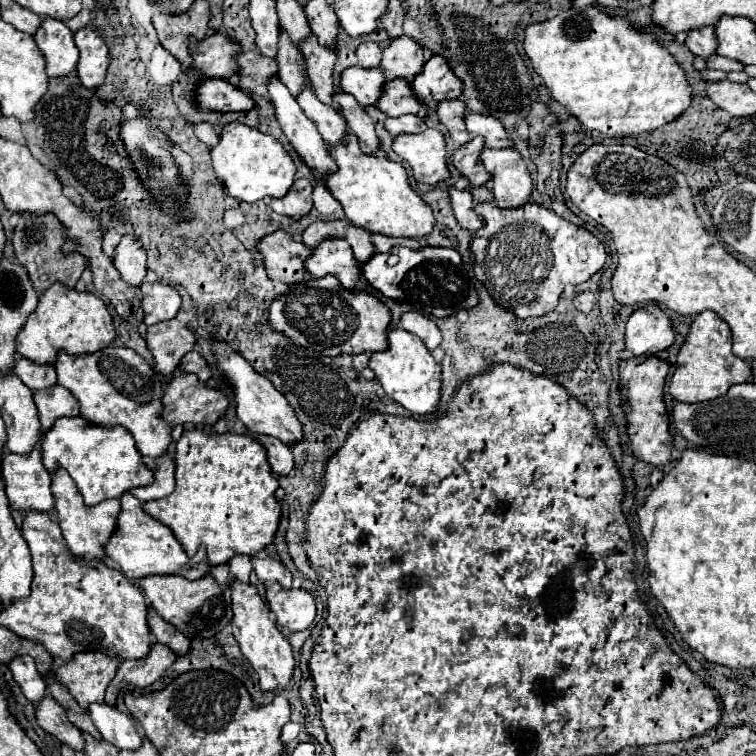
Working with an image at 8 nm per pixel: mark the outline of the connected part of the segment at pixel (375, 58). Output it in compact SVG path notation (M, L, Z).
M367 41L367 43L361 43L357 47L357 59L359 59L359 65L361 67L379 67L381 63L381 47L373 41Z

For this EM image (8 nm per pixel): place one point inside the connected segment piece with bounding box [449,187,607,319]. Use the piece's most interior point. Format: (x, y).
(565, 254)

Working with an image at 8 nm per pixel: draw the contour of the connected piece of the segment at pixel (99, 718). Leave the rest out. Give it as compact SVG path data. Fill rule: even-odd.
M93 703L89 707L89 717L93 719L97 731L103 735L103 739L117 749L127 749L127 751L137 751L141 747L143 737L135 729L135 721L131 715L121 713L117 707L109 705L99 705Z

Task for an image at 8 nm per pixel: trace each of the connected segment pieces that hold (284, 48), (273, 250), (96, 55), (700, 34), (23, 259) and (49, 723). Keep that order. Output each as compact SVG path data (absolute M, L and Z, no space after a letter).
M281 31L281 37L279 37L277 63L279 63L279 79L287 85L291 95L297 97L299 91L303 91L309 85L309 77L305 71L305 61L303 61L301 51L293 47L285 31Z
M275 231L273 235L261 239L257 249L265 259L267 275L273 281L287 285L309 281L309 273L305 271L303 263L309 259L311 249L301 241L295 241L289 233Z
M81 27L75 33L75 45L79 47L81 59L77 65L77 77L87 89L97 89L109 67L109 47L105 39L93 27Z
M699 27L699 29L689 31L689 37L687 37L685 45L689 47L689 51L691 51L695 57L709 59L709 57L715 55L715 51L717 51L715 27Z
M51 213L43 215L43 217L21 215L11 241L13 241L17 261L27 269L29 279L39 295L45 293L51 287L51 283L75 287L75 283L79 281L79 277L85 269L85 259L81 255L77 255L77 253L63 255L61 253L61 245L65 243L65 229L61 229L61 223Z
M47 695L43 701L39 701L35 709L37 709L35 711L37 723L41 729L45 729L53 737L57 737L63 745L77 749L77 751L83 751L83 747L85 747L83 733L69 723L65 709L61 709L61 705L51 695Z

